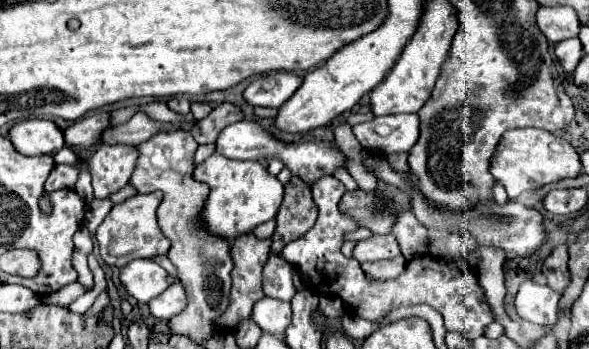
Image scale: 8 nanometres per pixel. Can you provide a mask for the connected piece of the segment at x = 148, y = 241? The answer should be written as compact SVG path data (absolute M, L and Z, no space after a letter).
M154 191L148 195L134 195L126 199L120 205L112 207L112 213L102 221L102 225L96 229L96 239L98 239L98 249L102 259L110 267L124 267L132 259L154 259L158 255L166 255L170 241L162 235L158 227L158 217L156 209L162 201L162 193Z

